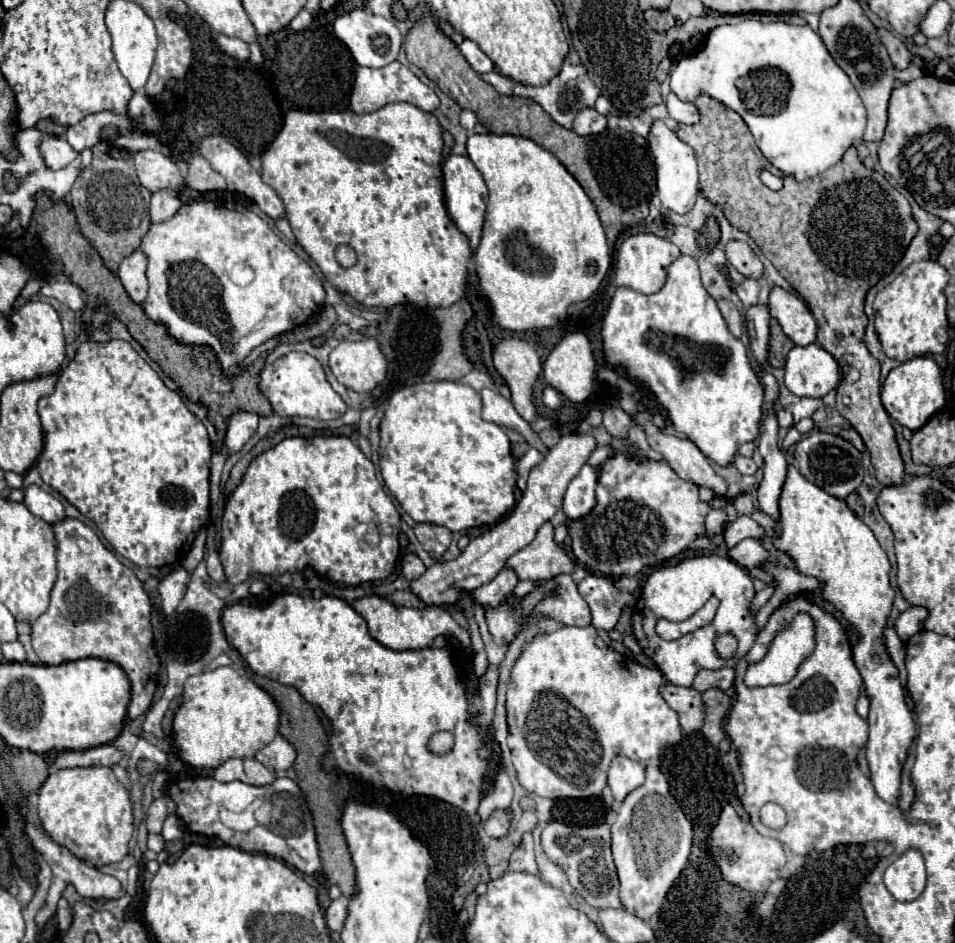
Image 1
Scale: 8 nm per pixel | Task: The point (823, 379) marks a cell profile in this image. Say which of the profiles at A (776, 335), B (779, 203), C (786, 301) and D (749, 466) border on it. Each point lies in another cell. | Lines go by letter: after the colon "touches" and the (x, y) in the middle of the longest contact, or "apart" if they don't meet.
A: touches (786, 356)
B: touches (835, 360)
C: touches (805, 345)
D: apart

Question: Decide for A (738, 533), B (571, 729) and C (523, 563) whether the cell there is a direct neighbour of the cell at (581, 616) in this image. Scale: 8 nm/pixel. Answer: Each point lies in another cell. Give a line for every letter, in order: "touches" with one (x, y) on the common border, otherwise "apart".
A: apart
B: touches (577, 626)
C: touches (561, 573)

